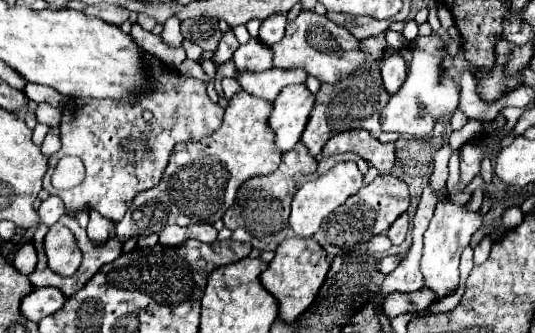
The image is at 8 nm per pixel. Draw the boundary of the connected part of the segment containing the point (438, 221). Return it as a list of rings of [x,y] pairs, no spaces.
[[[449,199],[437,203],[435,215],[423,235],[425,247],[421,257],[421,273],[425,279],[425,287],[429,287],[435,293],[435,299],[447,297],[457,285],[459,285],[459,257],[463,249],[471,241],[471,233],[475,233],[481,227],[481,213],[471,213],[465,209],[465,205],[455,205]]]

